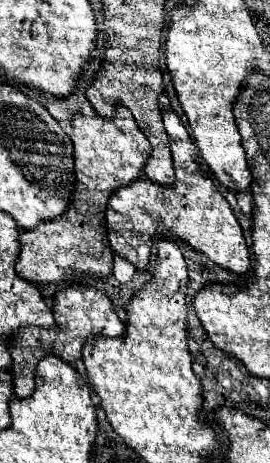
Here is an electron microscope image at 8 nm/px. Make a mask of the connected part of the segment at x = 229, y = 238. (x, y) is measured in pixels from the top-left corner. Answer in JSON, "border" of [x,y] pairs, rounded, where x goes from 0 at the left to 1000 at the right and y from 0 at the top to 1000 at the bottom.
{"border":[[[600,231],[600,257],[644,343],[644,408],[593,404],[556,387],[519,382],[511,391],[481,395],[481,404],[444,404],[437,413],[422,413],[393,447],[400,521],[415,538],[467,564],[496,568],[504,581],[533,585],[556,572],[563,525],[607,516],[607,508],[630,503],[696,525],[711,538],[756,546],[822,581],[874,594],[911,594],[933,581],[926,546],[896,508],[896,490],[852,451],[852,438],[822,425],[770,374],[756,374],[756,361],[741,356],[756,348],[741,348],[733,322],[659,248],[637,244],[637,235]]]}

